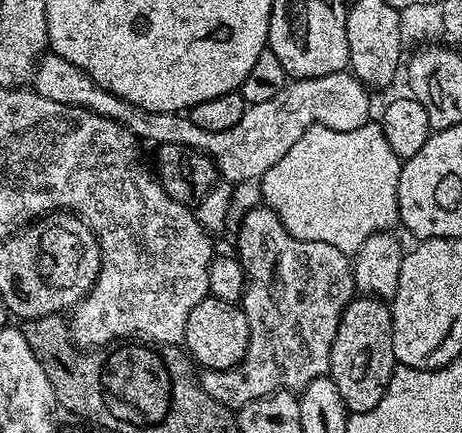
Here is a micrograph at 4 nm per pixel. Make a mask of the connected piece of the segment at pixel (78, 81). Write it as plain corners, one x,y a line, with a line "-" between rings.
51,51
45,52
36,63
34,92
42,99
50,99
53,103
66,103
70,107
82,107
86,111
94,111
106,119
116,121
125,129
129,129
141,142
156,141
157,146
174,143
197,149
198,152
205,153
216,164
217,174
228,183
255,182
263,177
264,173
270,171
270,167
274,167
274,163
278,163
278,159
282,159
282,155
286,155
286,151
290,151
290,147
294,147
294,143
298,143
298,139
302,139
302,135
306,135
306,131
312,126
321,125
334,131
354,131
358,127
369,124
368,112
372,109
372,101
368,98
369,86
362,84
351,71
345,71
321,77
289,80
288,84
282,87
282,91
278,91
278,95
273,95
266,103
247,106
242,119
238,119
238,123
234,123
234,127
226,127
226,131
206,131
195,125
191,116
146,111
137,105
132,105
126,99
98,87
98,83
94,83
94,79
90,79
90,75
86,75
72,63
66,63
66,59
62,59
62,55

